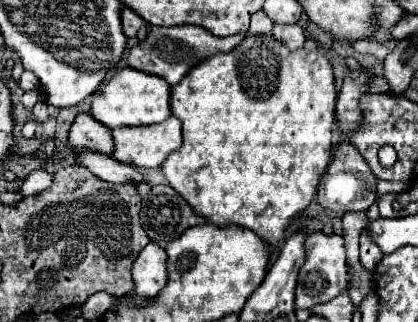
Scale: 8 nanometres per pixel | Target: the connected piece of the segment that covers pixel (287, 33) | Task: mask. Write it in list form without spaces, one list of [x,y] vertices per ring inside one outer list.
[[[299,23],[293,25],[275,25],[273,27],[273,37],[281,41],[289,49],[299,49],[305,43],[305,33]]]

